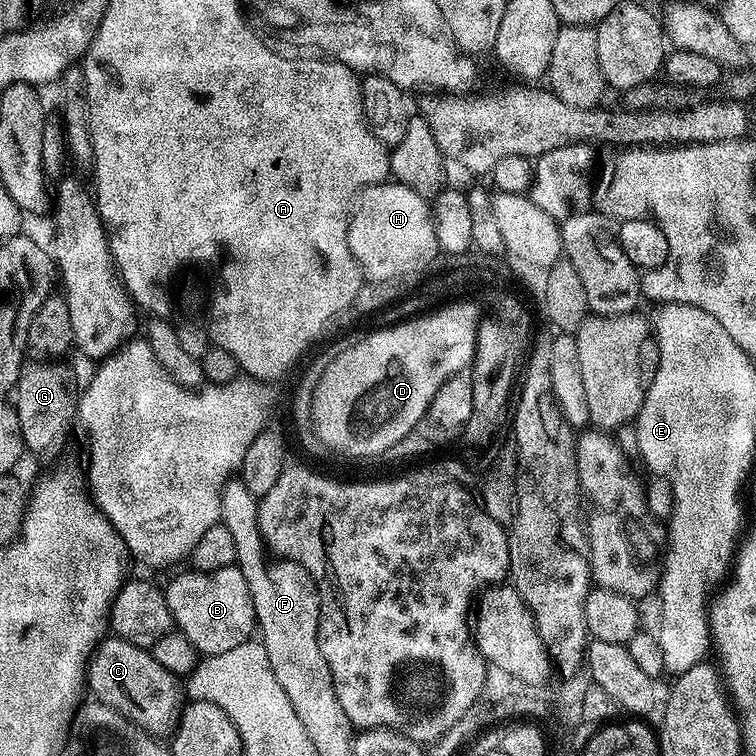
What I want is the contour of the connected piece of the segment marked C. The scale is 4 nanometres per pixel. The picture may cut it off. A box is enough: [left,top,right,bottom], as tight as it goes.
[86,634,186,738]

